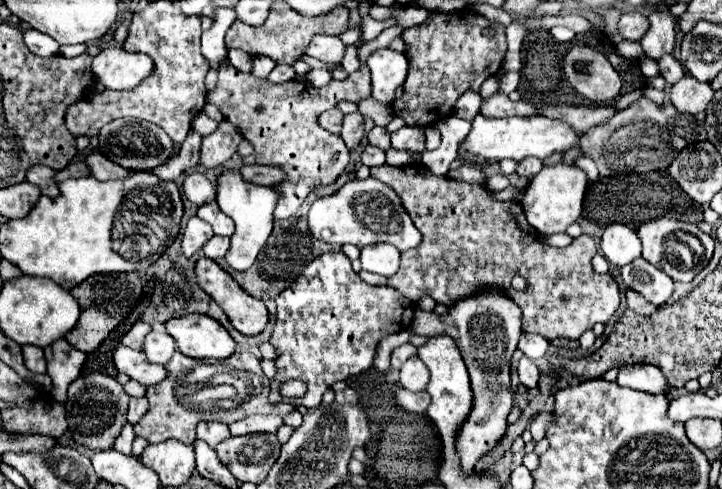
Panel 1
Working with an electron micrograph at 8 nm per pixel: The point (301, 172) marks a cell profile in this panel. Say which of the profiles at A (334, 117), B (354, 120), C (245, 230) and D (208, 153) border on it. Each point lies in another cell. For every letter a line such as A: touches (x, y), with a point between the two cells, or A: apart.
A: touches (324, 127)
B: touches (345, 143)
C: touches (277, 201)
D: touches (235, 126)

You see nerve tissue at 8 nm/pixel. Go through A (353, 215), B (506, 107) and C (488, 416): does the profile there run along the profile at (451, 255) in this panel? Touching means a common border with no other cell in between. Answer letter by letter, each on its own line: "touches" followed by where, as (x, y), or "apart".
A: touches (404, 207)
B: apart
C: touches (514, 303)

